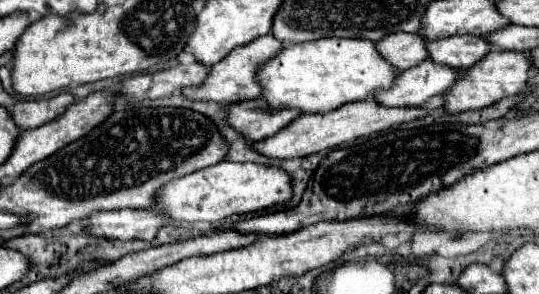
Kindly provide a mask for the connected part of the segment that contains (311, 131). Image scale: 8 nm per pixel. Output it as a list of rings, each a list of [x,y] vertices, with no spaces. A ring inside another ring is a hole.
[[[361,100],[361,102],[349,102],[333,112],[325,112],[325,114],[303,114],[297,116],[291,124],[287,124],[283,130],[279,130],[277,134],[261,140],[261,142],[253,142],[253,148],[267,156],[267,158],[279,158],[279,160],[287,160],[287,158],[303,158],[309,154],[317,154],[321,150],[329,150],[335,148],[343,142],[353,142],[355,138],[361,136],[369,136],[373,132],[391,128],[395,124],[403,124],[409,120],[417,120],[425,116],[423,110],[419,108],[387,108],[381,106],[375,100]]]

